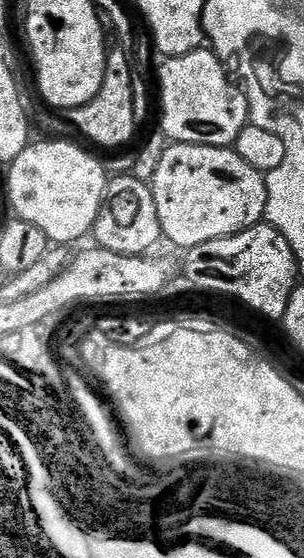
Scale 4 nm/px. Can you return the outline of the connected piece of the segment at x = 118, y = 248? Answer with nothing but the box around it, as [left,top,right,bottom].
[92,175,163,255]

